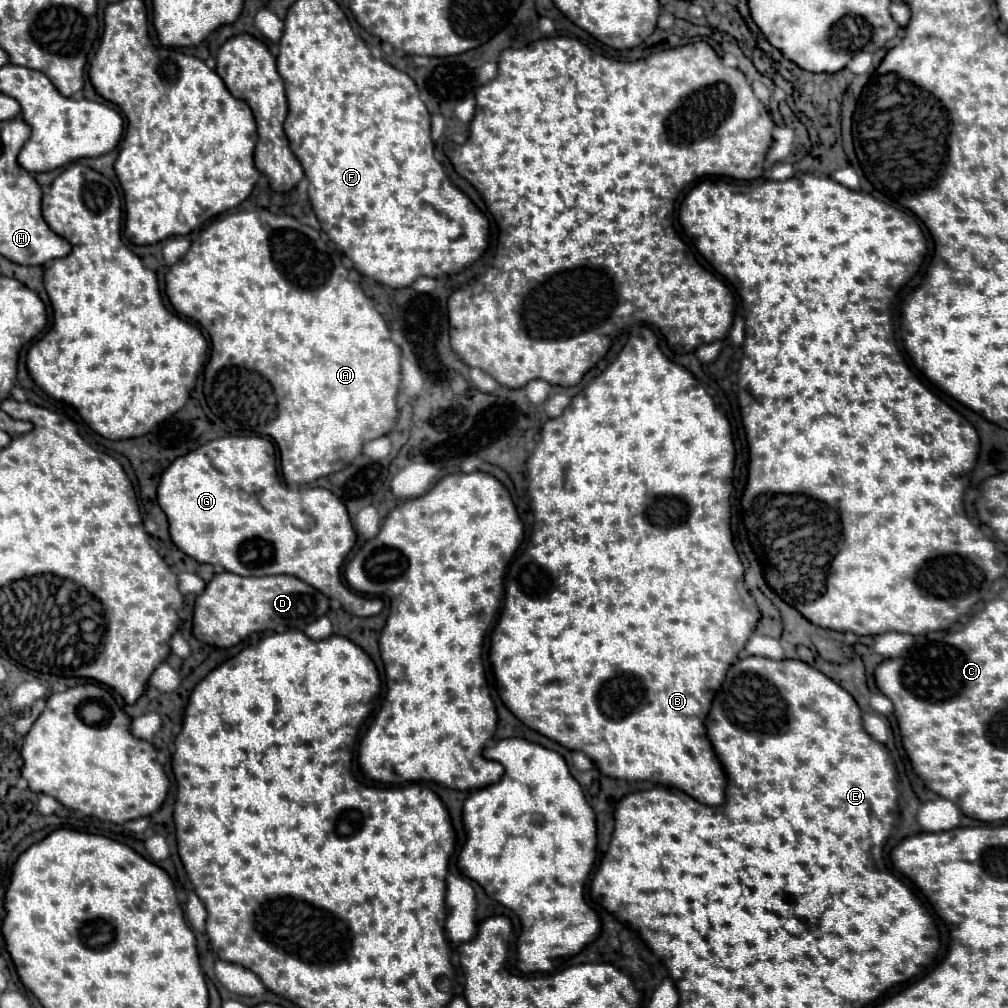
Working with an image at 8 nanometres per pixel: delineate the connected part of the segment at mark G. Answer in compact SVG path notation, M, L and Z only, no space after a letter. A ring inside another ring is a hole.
M254 434L229 435L214 439L188 455L182 455L170 463L162 473L158 485L158 505L168 517L170 539L188 557L220 565L236 575L292 575L312 585L328 599L342 603L342 609L356 617L378 615L384 607L378 597L364 597L344 587L340 579L340 567L354 547L356 533L352 529L346 507L328 489L303 487L291 491L276 470L274 445L263 436Z

